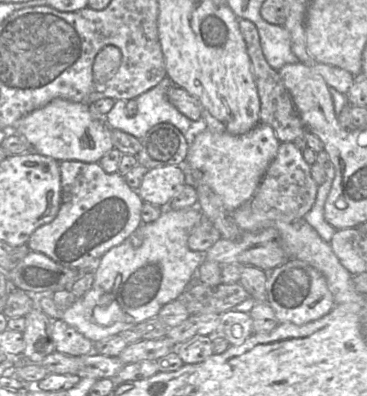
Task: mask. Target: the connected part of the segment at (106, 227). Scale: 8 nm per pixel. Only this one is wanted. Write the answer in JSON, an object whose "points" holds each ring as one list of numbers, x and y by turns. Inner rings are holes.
{"points":[[65,160,59,162,61,205,50,223,30,236,30,251,44,253,56,263,72,269,92,270,111,248,124,242,143,222,144,201,119,173,106,173,100,164]]}

